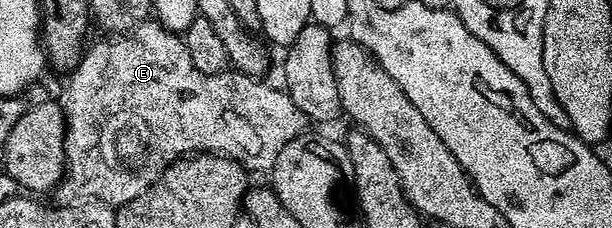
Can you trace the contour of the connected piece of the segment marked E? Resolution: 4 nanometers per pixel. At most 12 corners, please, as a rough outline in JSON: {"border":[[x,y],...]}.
{"border":[[154,20],[88,45],[61,97],[72,199],[178,158],[270,171],[286,89],[193,68]]}

